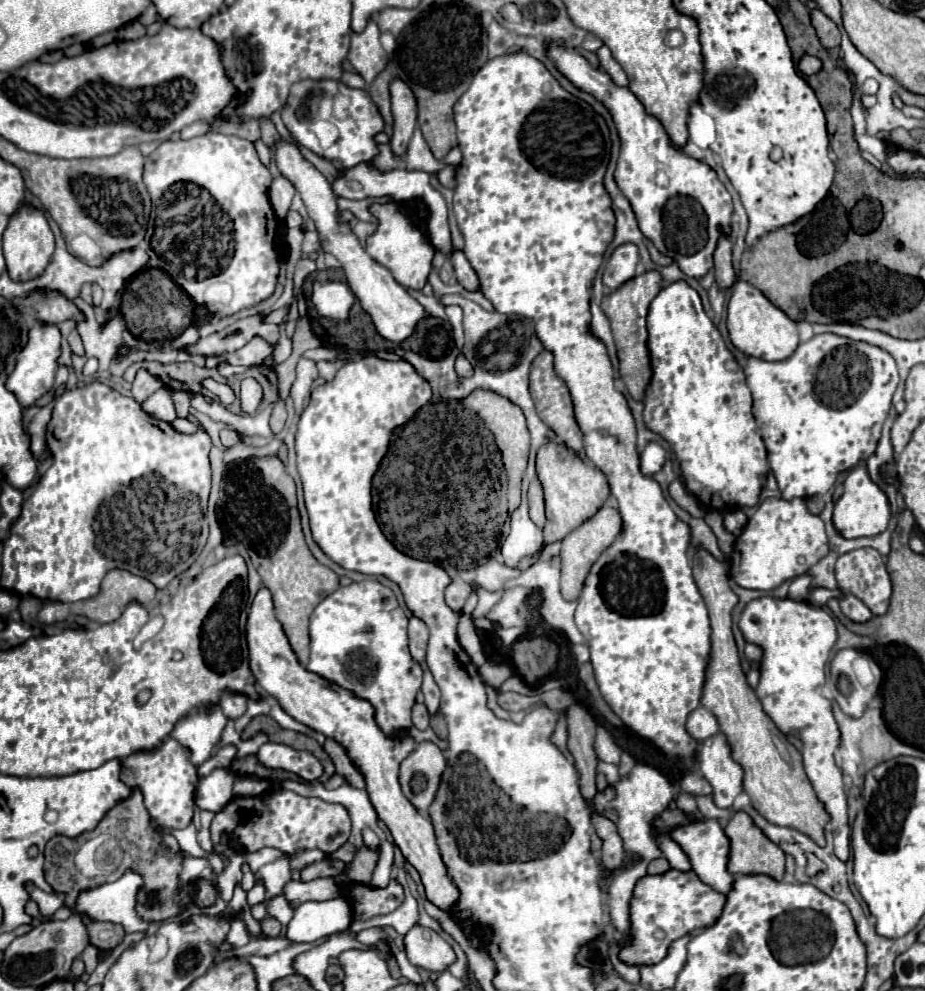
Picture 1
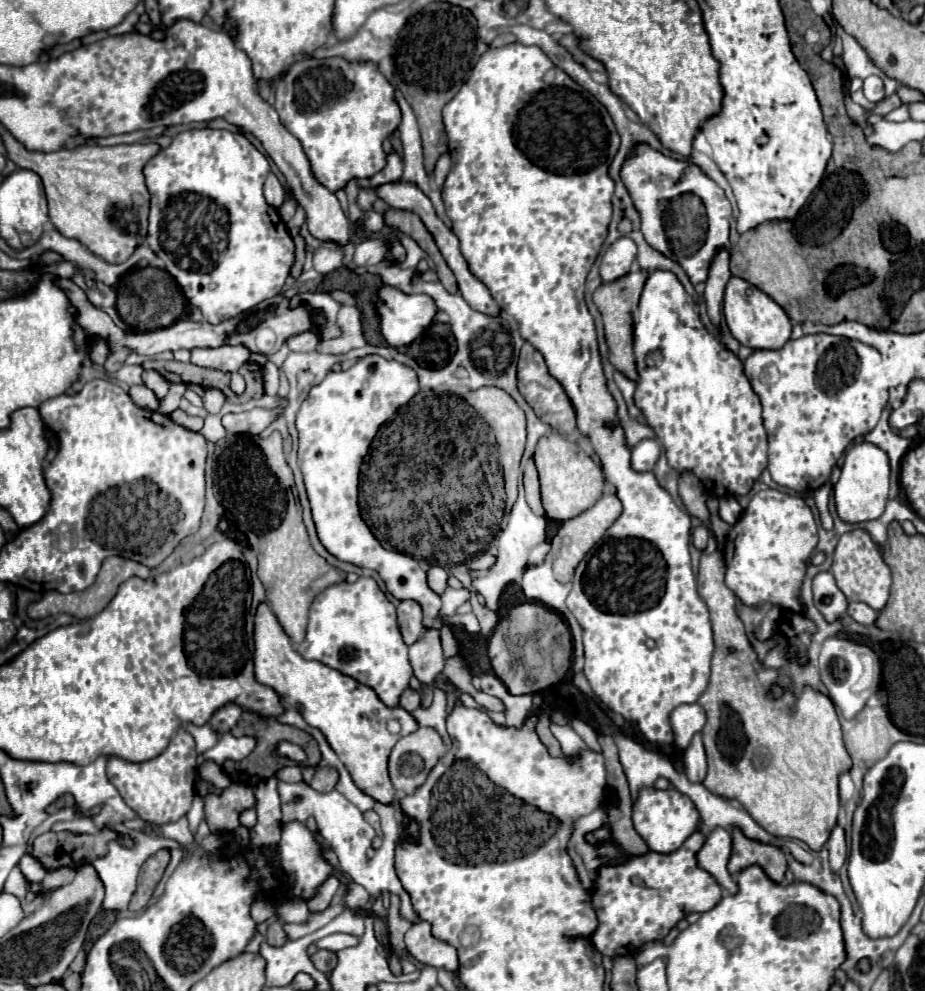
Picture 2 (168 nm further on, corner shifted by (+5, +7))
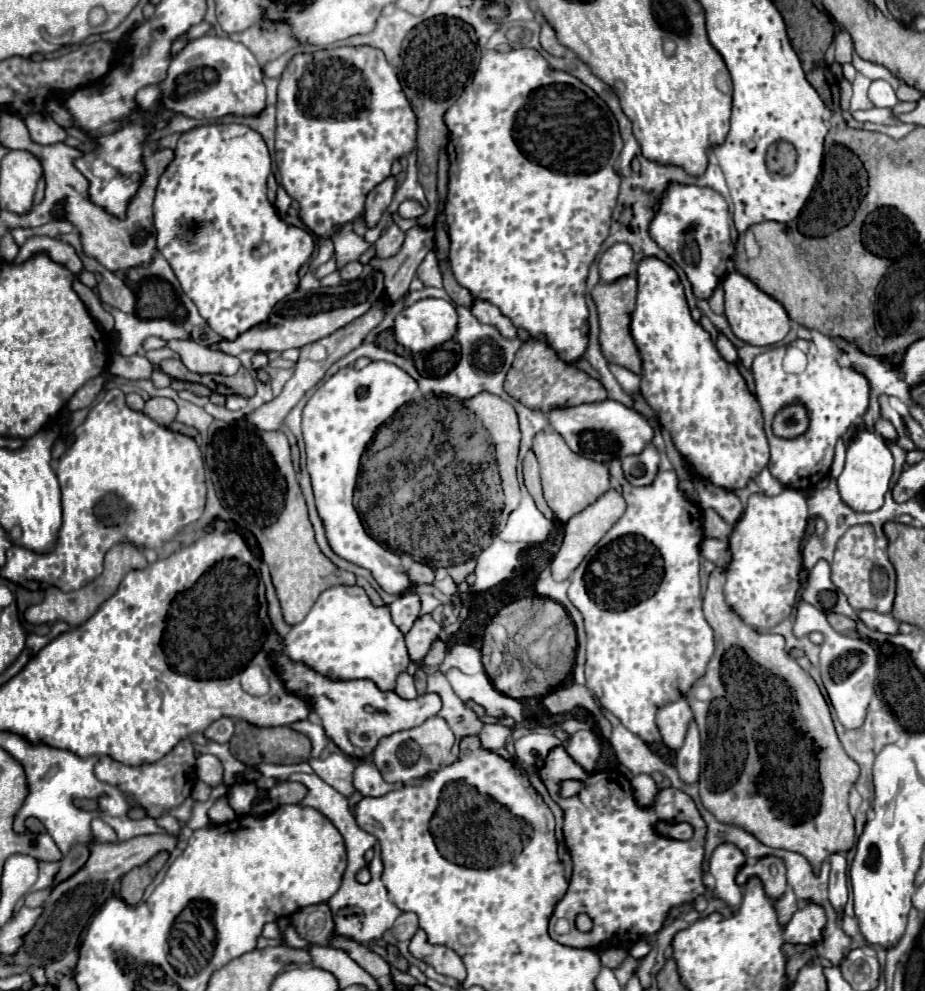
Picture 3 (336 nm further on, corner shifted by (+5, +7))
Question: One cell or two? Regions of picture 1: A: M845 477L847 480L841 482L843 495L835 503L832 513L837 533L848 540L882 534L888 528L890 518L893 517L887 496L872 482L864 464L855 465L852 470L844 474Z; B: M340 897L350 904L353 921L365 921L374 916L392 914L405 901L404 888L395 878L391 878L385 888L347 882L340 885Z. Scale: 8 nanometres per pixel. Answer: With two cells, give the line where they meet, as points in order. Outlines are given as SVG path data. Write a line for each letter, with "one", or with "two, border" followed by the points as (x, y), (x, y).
A: one
B: one

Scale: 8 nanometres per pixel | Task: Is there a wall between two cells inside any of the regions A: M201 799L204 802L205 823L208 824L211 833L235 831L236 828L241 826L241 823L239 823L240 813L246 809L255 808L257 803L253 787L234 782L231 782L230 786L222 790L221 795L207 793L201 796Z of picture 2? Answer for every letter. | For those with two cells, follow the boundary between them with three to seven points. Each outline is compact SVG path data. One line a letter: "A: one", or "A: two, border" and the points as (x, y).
A: one

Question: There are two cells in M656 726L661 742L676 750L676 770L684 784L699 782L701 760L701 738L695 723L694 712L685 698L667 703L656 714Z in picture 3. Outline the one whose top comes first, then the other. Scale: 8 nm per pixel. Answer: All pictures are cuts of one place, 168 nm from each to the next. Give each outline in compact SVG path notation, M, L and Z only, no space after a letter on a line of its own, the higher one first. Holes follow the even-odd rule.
M685 698L661 707L656 714L656 726L660 731L661 742L672 750L680 749L693 720L694 712Z
M693 720L688 728L684 744L677 751L676 770L678 776L684 784L694 784L699 782L702 760L701 760L701 738L698 726Z

